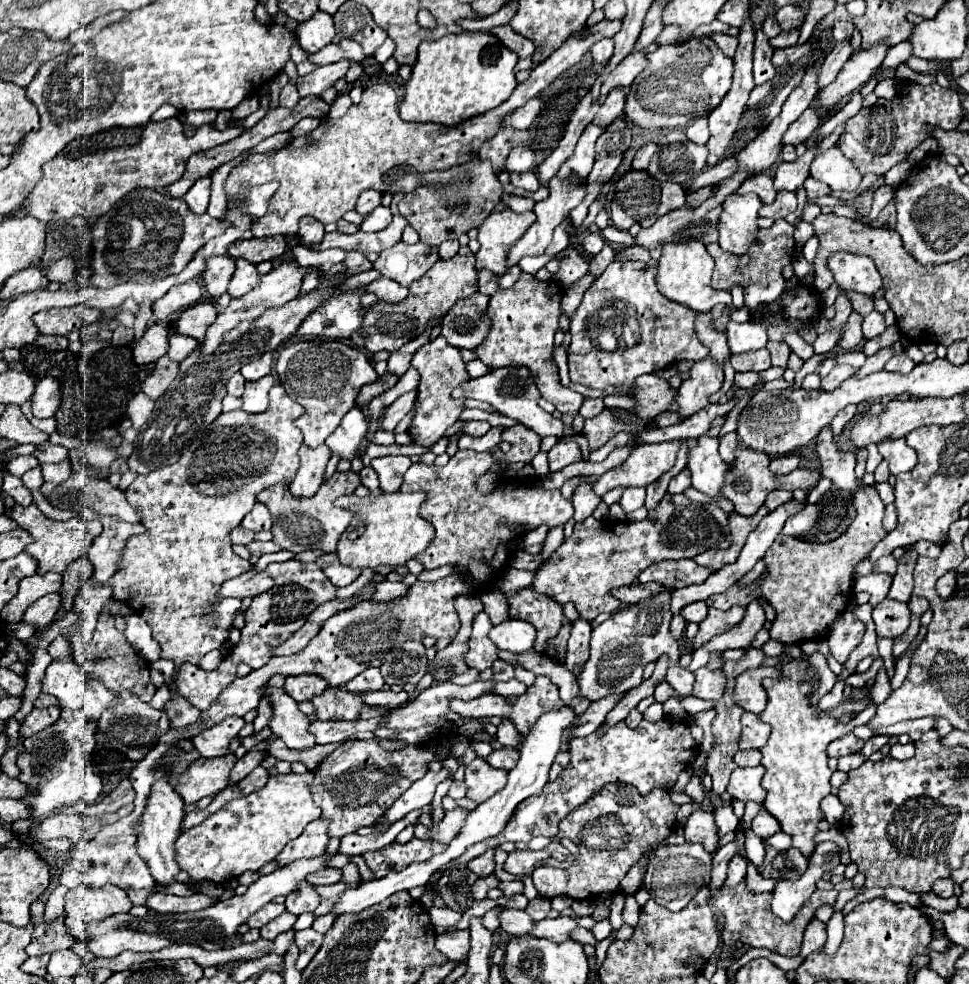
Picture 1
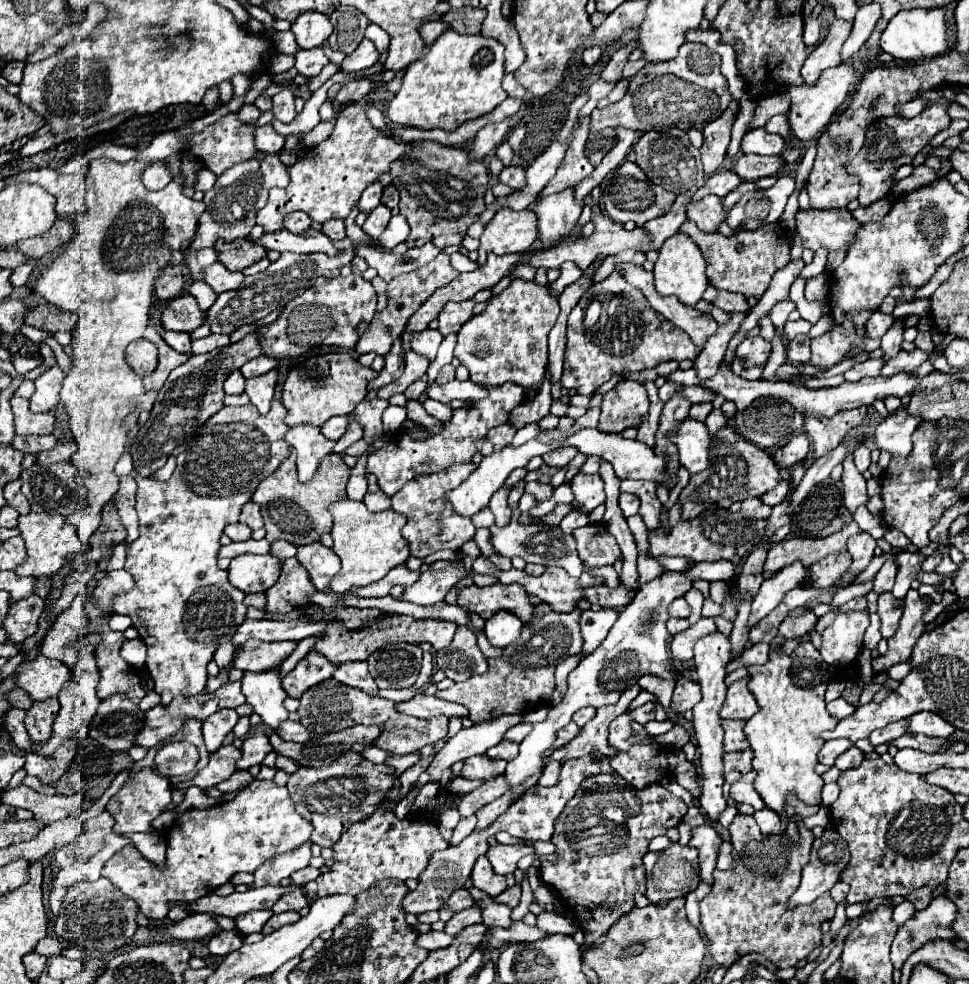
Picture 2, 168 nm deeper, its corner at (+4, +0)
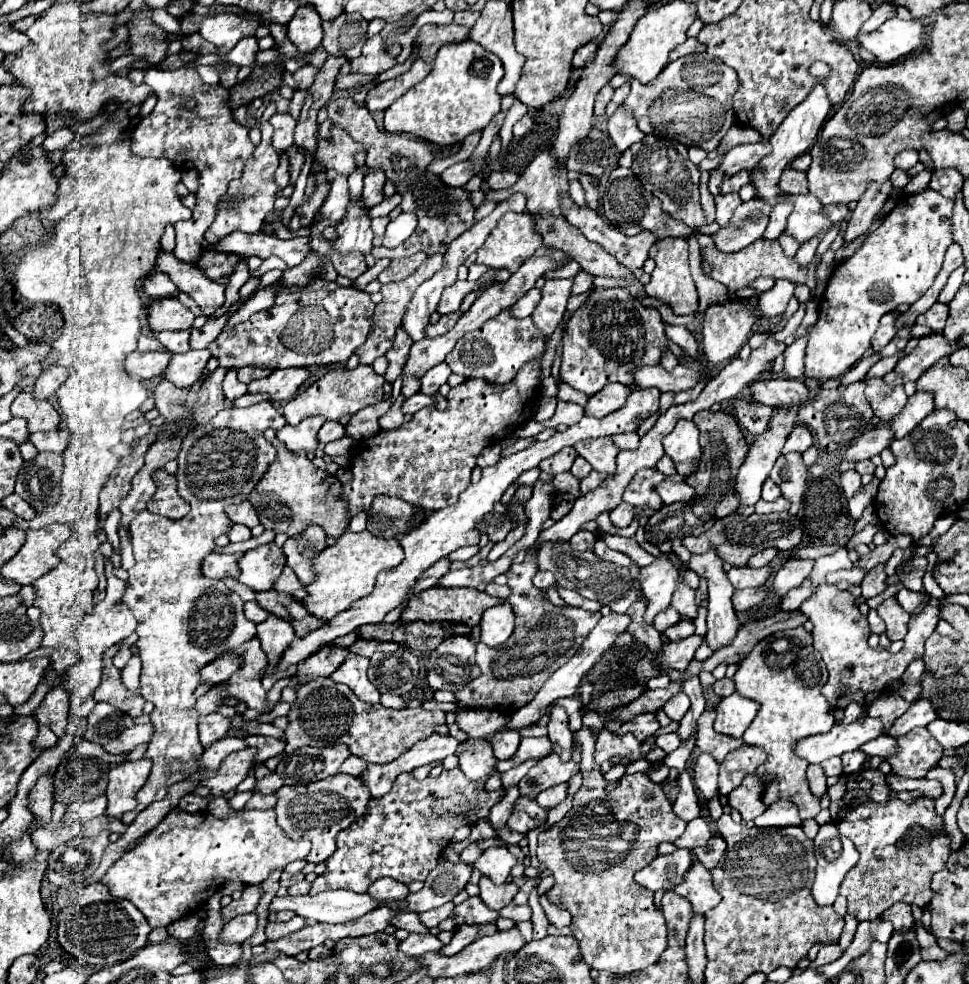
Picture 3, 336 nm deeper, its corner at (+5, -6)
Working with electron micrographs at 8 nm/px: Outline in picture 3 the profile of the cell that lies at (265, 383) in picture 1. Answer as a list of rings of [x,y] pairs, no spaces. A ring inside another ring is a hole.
[[[285,368],[285,370],[273,370],[267,378],[255,380],[249,384],[251,394],[265,392],[269,394],[271,402],[289,400],[301,384],[305,384],[311,378],[311,372],[307,368]]]

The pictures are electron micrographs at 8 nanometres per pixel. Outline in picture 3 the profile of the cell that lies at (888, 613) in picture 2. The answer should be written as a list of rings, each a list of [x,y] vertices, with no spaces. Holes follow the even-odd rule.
[[[889,598],[885,600],[879,608],[877,608],[879,616],[883,618],[883,622],[887,624],[887,636],[889,640],[903,640],[907,634],[907,624],[909,624],[909,614],[899,606],[897,598]]]

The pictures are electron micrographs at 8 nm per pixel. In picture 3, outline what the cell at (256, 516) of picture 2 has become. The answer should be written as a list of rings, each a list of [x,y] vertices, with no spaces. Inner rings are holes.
[[[241,502],[241,504],[229,504],[225,506],[225,514],[229,516],[229,520],[233,524],[245,524],[249,528],[257,526],[259,524],[259,518],[257,518],[257,512],[253,510],[251,502]]]

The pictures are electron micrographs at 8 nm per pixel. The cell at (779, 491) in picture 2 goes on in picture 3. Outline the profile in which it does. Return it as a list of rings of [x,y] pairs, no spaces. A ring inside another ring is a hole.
[[[767,478],[765,480],[765,484],[763,484],[763,492],[761,492],[761,498],[763,500],[775,500],[775,498],[779,498],[781,496],[781,490],[779,490],[779,486],[771,480],[771,478]]]

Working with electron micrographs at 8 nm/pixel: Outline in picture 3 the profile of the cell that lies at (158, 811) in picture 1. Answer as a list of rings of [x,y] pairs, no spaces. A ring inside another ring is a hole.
[[[141,758],[137,762],[123,762],[109,770],[109,786],[107,786],[107,816],[121,818],[125,812],[133,810],[137,806],[135,794],[145,784],[147,776],[151,772],[151,760]]]

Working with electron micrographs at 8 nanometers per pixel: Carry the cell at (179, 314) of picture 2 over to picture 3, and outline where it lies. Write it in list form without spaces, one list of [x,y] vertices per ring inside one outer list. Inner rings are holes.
[[[157,298],[151,302],[147,320],[153,332],[189,330],[195,316],[177,298]]]

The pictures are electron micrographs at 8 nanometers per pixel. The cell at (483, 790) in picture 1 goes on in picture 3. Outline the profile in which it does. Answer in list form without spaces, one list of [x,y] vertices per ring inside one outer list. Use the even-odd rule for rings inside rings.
[[[471,738],[471,742],[477,742],[477,746],[473,746],[473,750],[463,750],[457,756],[463,774],[469,780],[479,780],[479,778],[491,776],[495,772],[495,764],[497,764],[497,758],[493,756],[491,746],[485,746],[485,742],[481,742],[481,738],[477,738],[477,740]]]

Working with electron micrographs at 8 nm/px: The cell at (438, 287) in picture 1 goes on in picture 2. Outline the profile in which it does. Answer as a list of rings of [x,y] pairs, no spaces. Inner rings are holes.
[[[440,252],[430,264],[422,266],[420,270],[414,270],[414,272],[408,272],[408,274],[402,274],[398,278],[394,278],[390,284],[388,284],[388,306],[378,312],[374,316],[374,320],[370,322],[370,328],[366,328],[366,332],[360,336],[358,344],[356,344],[356,352],[358,354],[366,354],[366,352],[376,352],[380,356],[386,356],[394,344],[394,340],[398,340],[406,328],[406,322],[408,318],[422,306],[424,300],[428,300],[436,288],[440,286],[446,286],[450,284],[460,272],[456,272],[452,266],[450,266],[450,256]]]

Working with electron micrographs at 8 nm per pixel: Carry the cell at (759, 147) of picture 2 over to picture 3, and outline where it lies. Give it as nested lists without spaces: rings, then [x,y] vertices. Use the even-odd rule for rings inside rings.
[[[757,142],[757,144],[739,144],[723,156],[717,170],[723,176],[733,176],[741,170],[751,170],[769,150],[771,150],[769,142],[765,142],[765,144],[761,144],[761,142]]]

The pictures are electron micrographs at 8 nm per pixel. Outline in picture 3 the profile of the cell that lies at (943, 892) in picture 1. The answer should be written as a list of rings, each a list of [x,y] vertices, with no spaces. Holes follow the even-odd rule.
[[[897,904],[897,906],[891,906],[883,916],[883,920],[889,920],[893,924],[893,930],[895,932],[907,932],[913,924],[913,914],[911,914],[911,906],[909,904]]]

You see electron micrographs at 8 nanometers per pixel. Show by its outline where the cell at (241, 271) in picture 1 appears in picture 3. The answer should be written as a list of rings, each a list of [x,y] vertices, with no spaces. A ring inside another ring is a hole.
[[[159,248],[155,270],[169,274],[169,278],[173,278],[177,288],[181,292],[189,294],[199,304],[199,308],[203,310],[203,314],[207,318],[213,316],[225,302],[225,288],[223,286],[209,280],[203,274],[203,270],[199,270],[197,266],[193,266],[189,262],[181,262],[173,252]]]

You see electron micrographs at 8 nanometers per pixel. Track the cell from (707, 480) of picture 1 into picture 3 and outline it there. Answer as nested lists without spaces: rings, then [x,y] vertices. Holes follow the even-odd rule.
[[[679,420],[675,430],[669,436],[665,436],[663,446],[665,446],[665,454],[673,462],[699,458],[701,456],[699,430],[695,428],[695,424],[691,420]]]

